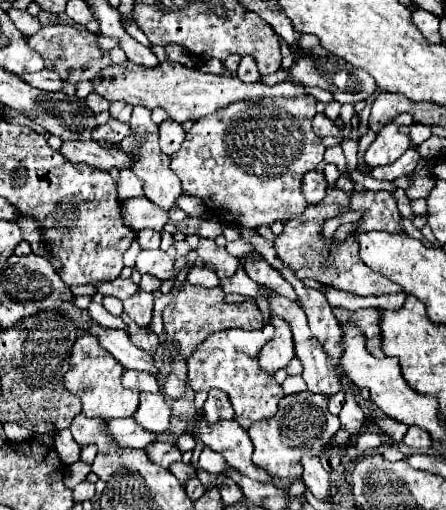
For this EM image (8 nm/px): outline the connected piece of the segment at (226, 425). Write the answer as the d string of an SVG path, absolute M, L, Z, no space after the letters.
M201 418L201 428L199 428L199 438L203 440L205 446L209 446L215 452L221 452L225 456L225 460L239 470L241 474L249 476L251 480L257 480L263 484L271 483L277 488L287 489L297 482L298 478L290 478L281 480L280 478L271 478L265 476L265 472L261 472L253 462L251 462L251 454L253 454L253 444L251 438L247 434L247 430L243 430L235 420L221 420L217 424L205 424L205 420Z

